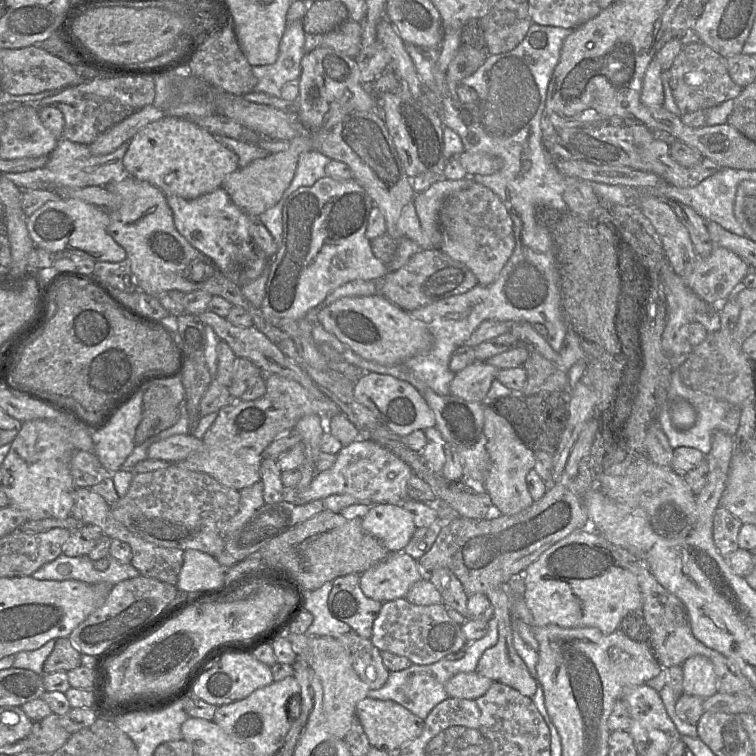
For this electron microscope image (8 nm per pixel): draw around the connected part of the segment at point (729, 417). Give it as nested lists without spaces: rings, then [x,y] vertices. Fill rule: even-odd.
[[[678,368],[672,373],[668,399],[664,403],[659,413],[658,424],[667,437],[669,445],[672,447],[672,449],[679,447],[691,447],[698,449],[706,456],[711,450],[711,436],[713,431],[721,430],[731,436],[734,436],[739,426],[740,416],[740,406],[734,406],[726,401],[719,400],[701,391],[693,390],[684,385],[681,381],[680,371]],[[680,400],[688,401],[694,407],[696,412],[695,424],[687,430],[677,429],[671,420],[671,408],[674,403]]]

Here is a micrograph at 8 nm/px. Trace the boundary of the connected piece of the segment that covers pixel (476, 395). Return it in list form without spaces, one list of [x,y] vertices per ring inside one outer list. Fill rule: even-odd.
[[[475,361],[455,373],[450,394],[466,401],[484,402],[499,370],[486,361]]]

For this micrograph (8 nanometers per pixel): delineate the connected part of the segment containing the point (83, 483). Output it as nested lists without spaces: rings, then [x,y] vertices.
[[[87,451],[74,452],[70,472],[75,488],[88,488],[111,475],[102,466],[97,456]]]

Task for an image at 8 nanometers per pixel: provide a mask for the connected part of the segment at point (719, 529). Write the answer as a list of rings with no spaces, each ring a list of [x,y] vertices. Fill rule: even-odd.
[[[723,507],[715,510],[712,536],[718,552],[724,558],[736,551],[742,523]]]

